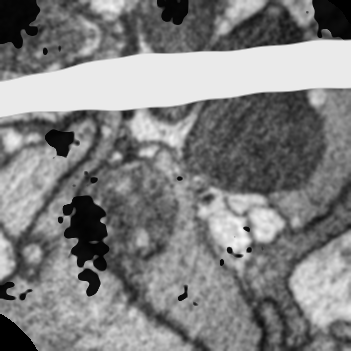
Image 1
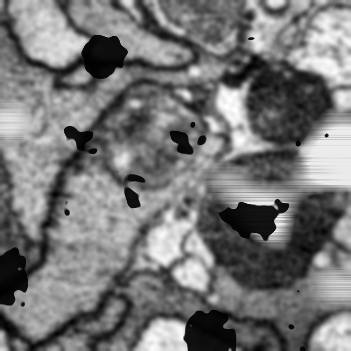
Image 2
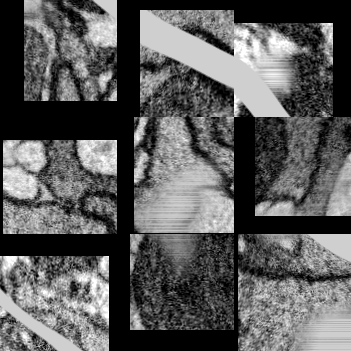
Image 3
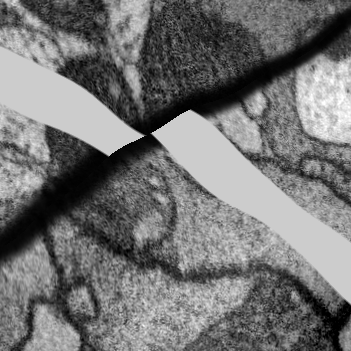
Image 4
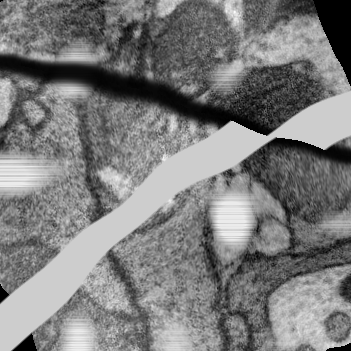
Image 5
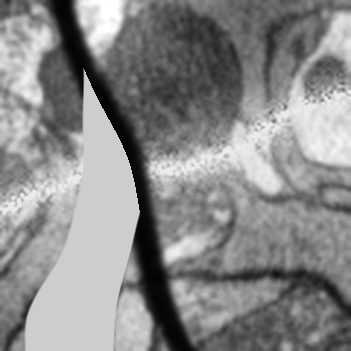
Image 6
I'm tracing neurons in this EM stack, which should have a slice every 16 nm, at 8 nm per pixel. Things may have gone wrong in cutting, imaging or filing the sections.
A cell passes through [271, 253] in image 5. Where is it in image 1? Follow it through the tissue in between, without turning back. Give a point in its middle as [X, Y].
[265, 223]

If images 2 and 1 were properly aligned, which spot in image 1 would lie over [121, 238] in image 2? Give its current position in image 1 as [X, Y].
[212, 274]

